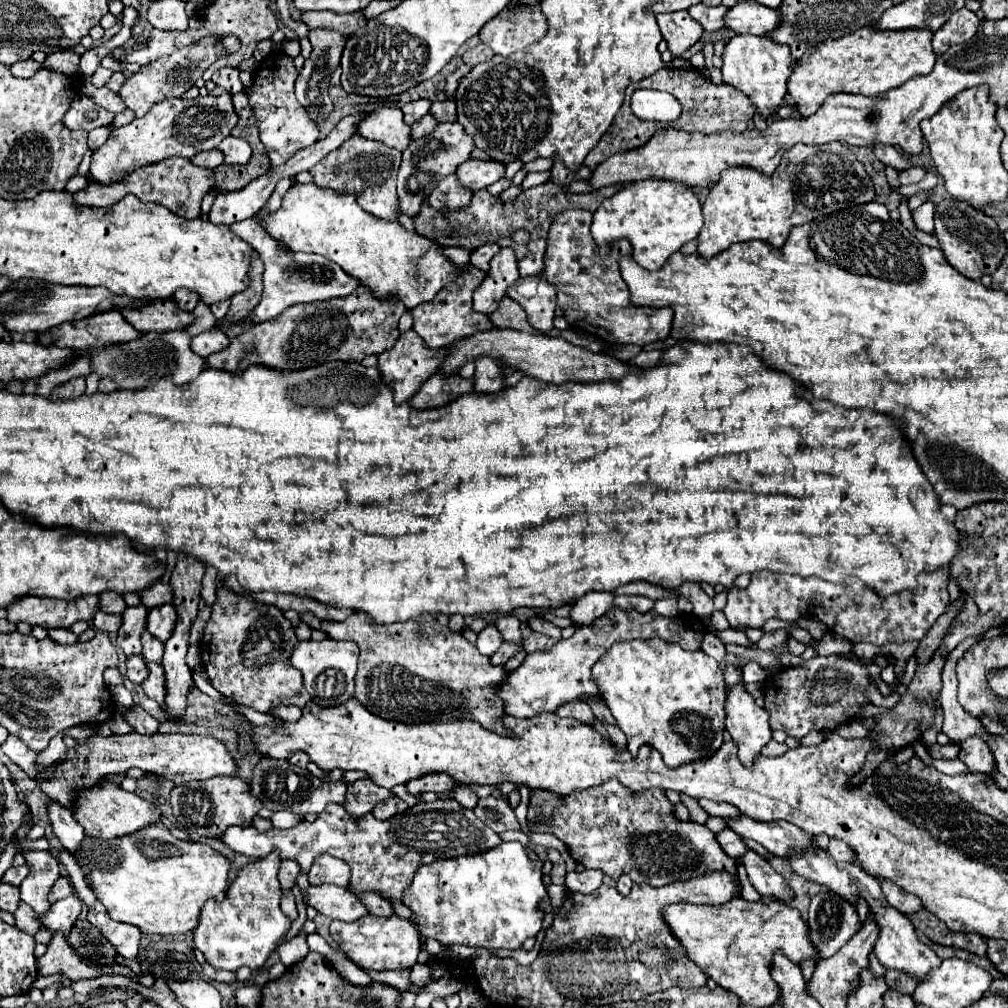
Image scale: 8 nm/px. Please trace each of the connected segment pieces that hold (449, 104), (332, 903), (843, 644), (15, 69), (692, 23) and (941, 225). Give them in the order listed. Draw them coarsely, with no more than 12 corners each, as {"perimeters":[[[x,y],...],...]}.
{"perimeters":[[[435,101],[429,113],[441,121],[455,121],[455,101]],[[309,885],[303,901],[317,913],[357,921],[367,909],[349,889]],[[827,633],[811,647],[819,655],[849,653],[853,645],[837,635]],[[33,59],[15,63],[11,73],[17,77],[33,77],[43,67]],[[687,11],[657,15],[673,57],[703,35]],[[957,199],[935,205],[935,235],[969,279],[1007,253],[983,211]]]}

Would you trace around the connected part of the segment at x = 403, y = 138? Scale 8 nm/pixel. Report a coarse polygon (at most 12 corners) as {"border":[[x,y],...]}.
{"border":[[399,107],[371,111],[357,125],[365,139],[405,151],[409,125]]}

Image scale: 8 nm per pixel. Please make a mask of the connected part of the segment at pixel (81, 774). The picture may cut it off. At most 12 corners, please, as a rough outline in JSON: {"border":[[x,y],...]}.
{"border":[[129,733],[67,747],[41,781],[17,735],[1,749],[67,809],[77,789],[131,767],[175,785],[235,775],[213,737]]}

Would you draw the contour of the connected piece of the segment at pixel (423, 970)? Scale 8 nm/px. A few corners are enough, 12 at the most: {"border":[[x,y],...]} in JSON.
{"border":[[413,965],[409,981],[423,987],[431,981],[429,965]]}

